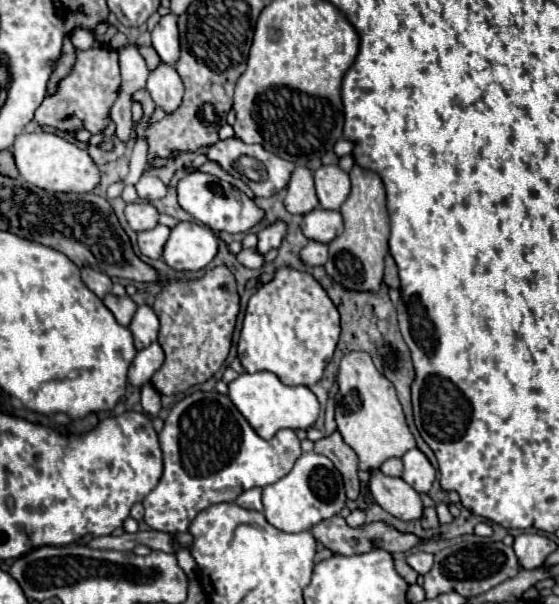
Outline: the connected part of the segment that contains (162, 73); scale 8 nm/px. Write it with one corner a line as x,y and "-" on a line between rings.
159,63
147,79
147,91
151,93
157,107
165,109
167,113
173,113
181,105
183,97
183,83
179,73
173,65

